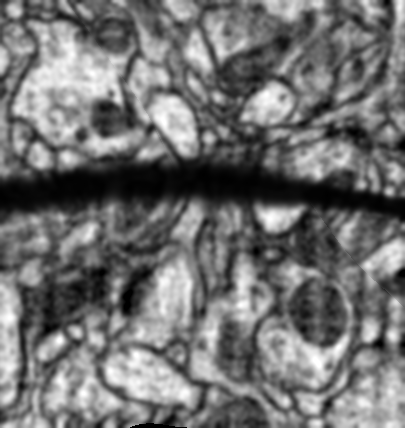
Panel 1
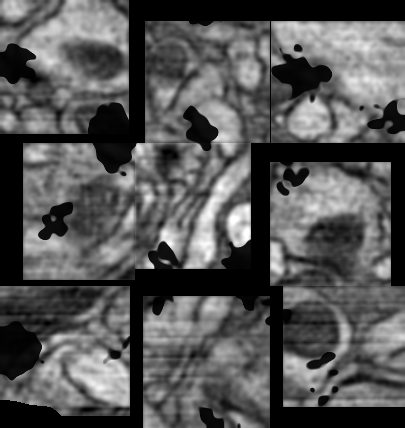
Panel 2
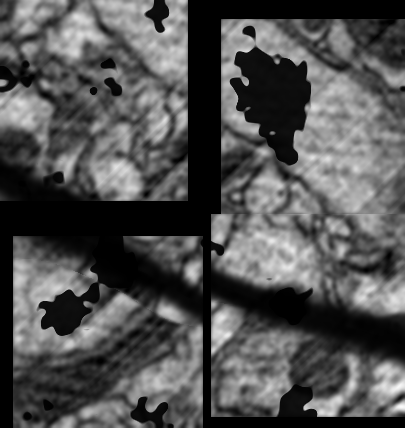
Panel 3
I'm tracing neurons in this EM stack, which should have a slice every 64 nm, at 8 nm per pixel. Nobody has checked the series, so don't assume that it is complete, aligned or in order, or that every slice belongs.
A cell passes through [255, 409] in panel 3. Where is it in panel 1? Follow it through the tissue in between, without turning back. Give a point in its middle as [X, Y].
[300, 348]

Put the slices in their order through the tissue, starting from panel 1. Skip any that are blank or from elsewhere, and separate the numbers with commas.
1, 2, 3

